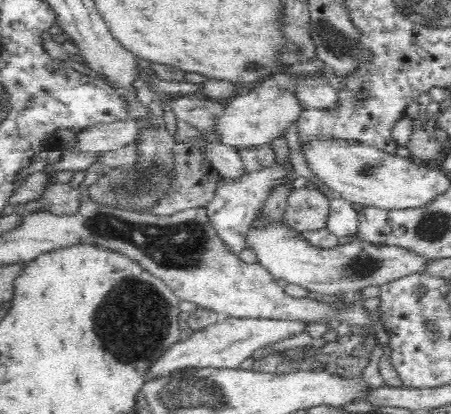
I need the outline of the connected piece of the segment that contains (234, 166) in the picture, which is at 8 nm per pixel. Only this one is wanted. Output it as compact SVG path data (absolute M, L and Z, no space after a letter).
M213 143L209 149L209 156L212 165L215 165L220 172L221 179L239 180L250 173L237 148L231 145Z

